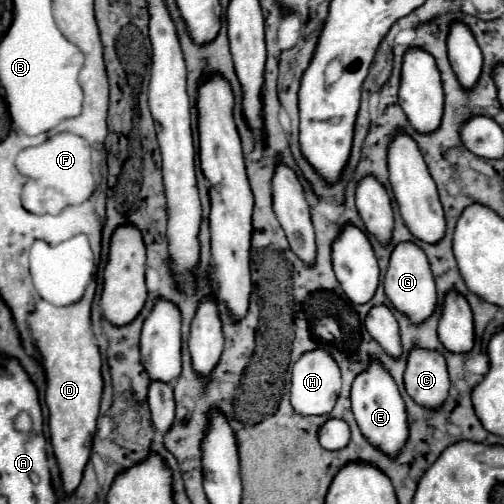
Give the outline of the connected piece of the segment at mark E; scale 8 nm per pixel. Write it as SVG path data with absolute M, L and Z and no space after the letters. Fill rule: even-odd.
M374 358L374 362L370 362L370 366L362 374L358 374L358 378L352 384L350 398L352 398L354 418L356 418L362 434L382 452L396 456L396 452L400 452L400 448L404 446L404 442L408 438L406 410L404 410L404 400L398 392L394 378L390 378L390 374L386 374L386 370L382 370L382 362L378 362L378 358Z

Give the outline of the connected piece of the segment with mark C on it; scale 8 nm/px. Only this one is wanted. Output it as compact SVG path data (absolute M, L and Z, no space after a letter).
M412 348L406 362L404 384L406 392L418 404L440 408L450 388L444 356L432 348Z

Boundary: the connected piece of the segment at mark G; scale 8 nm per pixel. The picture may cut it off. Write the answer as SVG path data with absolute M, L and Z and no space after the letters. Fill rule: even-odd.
M414 242L396 244L396 248L390 254L390 264L384 276L384 290L390 302L394 304L394 308L404 312L414 324L420 324L434 312L436 284L434 284L434 276L430 274L428 258L420 246L416 246Z

